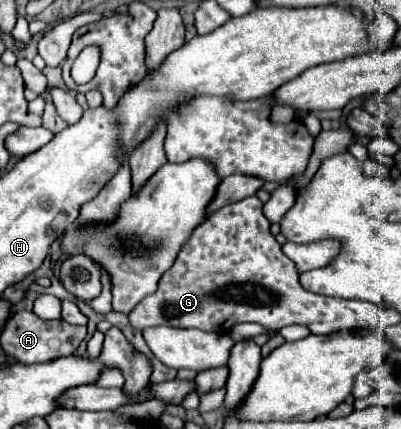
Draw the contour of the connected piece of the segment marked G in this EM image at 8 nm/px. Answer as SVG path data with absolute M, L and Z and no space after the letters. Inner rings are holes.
M245 197L237 203L225 205L219 211L213 211L203 225L199 225L191 239L181 249L177 261L159 281L159 289L153 295L141 299L135 309L129 313L129 321L137 329L153 327L153 325L169 325L169 327L193 327L201 331L213 333L229 333L235 323L259 323L267 329L283 329L287 325L299 323L309 327L315 335L329 335L343 329L375 329L379 327L377 313L379 307L367 301L355 299L337 299L309 293L299 283L299 273L295 273L295 265L281 251L281 245L269 233L269 221L263 215L263 203L259 197Z

